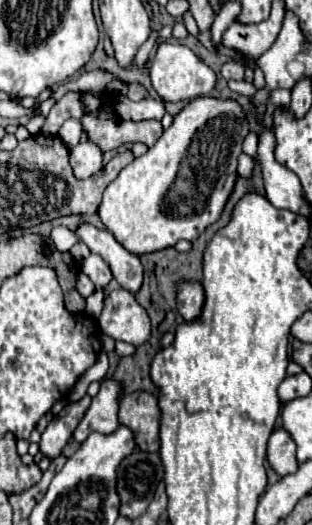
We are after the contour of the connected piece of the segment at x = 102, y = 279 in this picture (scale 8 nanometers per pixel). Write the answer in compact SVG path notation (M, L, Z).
M90 254L90 256L82 262L82 272L94 282L96 288L104 288L104 286L112 280L110 268L108 268L106 262L102 260L102 256L98 256L98 254Z

